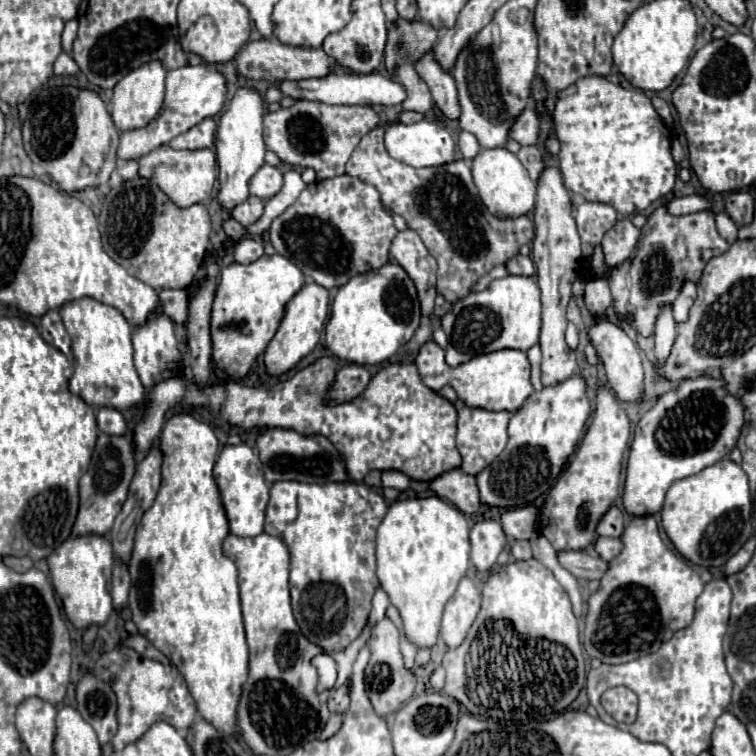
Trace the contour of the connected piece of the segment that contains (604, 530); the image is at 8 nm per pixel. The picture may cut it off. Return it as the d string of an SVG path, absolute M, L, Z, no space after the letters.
M612 505L600 519L596 533L598 535L606 535L606 537L620 537L624 531L624 521L622 521L622 513L616 505Z

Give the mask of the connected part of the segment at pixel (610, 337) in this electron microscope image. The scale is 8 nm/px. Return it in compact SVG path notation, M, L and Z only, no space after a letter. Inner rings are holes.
M608 317L596 319L596 323L590 329L590 339L604 363L608 383L614 389L616 397L624 403L642 401L642 397L644 397L644 365L642 365L642 357L638 353L638 347L634 345L634 341L622 331L622 327L608 321Z

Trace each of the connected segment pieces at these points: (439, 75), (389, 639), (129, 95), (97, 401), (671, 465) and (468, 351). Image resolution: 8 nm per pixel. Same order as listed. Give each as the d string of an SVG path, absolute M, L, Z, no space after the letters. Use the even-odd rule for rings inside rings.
M428 51L424 57L420 57L416 63L416 73L424 83L430 87L432 99L436 107L442 111L446 119L458 119L460 117L460 105L458 105L458 93L454 79L444 67L440 67L438 59L434 57L434 51Z
M384 617L382 621L378 621L372 627L372 637L368 641L368 647L370 647L372 655L370 655L370 661L368 661L366 671L364 671L366 693L368 693L368 699L374 707L374 711L380 717L386 717L386 715L398 711L400 705L410 699L414 685L416 685L416 677L412 671L406 671L406 667L404 667L402 653L400 653L400 633L388 617Z
M152 61L152 63L144 63L138 69L130 71L124 79L120 79L114 87L114 105L112 105L112 119L114 125L122 131L128 129L138 129L144 127L148 121L152 121L160 107L162 107L162 99L164 99L164 77L166 77L166 69L160 61Z
M84 297L60 309L64 327L72 337L74 375L70 379L70 393L78 395L92 407L112 407L128 411L144 401L146 389L138 379L132 361L132 327L124 315L96 299Z
M696 377L682 381L658 399L640 419L630 445L622 503L630 515L656 515L662 511L668 487L684 477L724 459L738 441L744 425L744 407L724 391L720 379Z
M518 275L494 279L484 291L470 293L454 303L454 307L442 317L442 329L448 337L446 363L450 367L458 367L476 355L500 349L528 351L538 343L540 335L540 289L536 279Z

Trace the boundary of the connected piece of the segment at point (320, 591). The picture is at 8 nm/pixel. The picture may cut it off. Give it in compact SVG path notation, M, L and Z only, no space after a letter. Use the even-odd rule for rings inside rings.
M280 481L270 487L270 501L266 507L266 525L264 531L268 535L280 537L290 551L290 593L292 593L292 609L294 617L302 629L302 633L316 645L320 645L326 653L342 651L354 641L362 627L368 621L368 613L372 607L372 595L378 589L376 577L376 527L380 519L384 519L388 511L386 499L370 489L364 483L296 483L296 481Z

